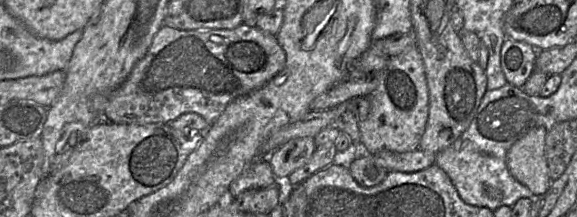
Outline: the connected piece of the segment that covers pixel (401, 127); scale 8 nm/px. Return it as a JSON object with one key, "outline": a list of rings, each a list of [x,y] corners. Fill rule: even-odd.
{"outline":[[[416,46],[400,55],[388,58],[386,67],[378,74],[377,87],[366,98],[369,101],[369,113],[366,119],[358,122],[364,154],[374,155],[383,150],[405,153],[419,149],[428,120],[429,92],[424,63]]]}

